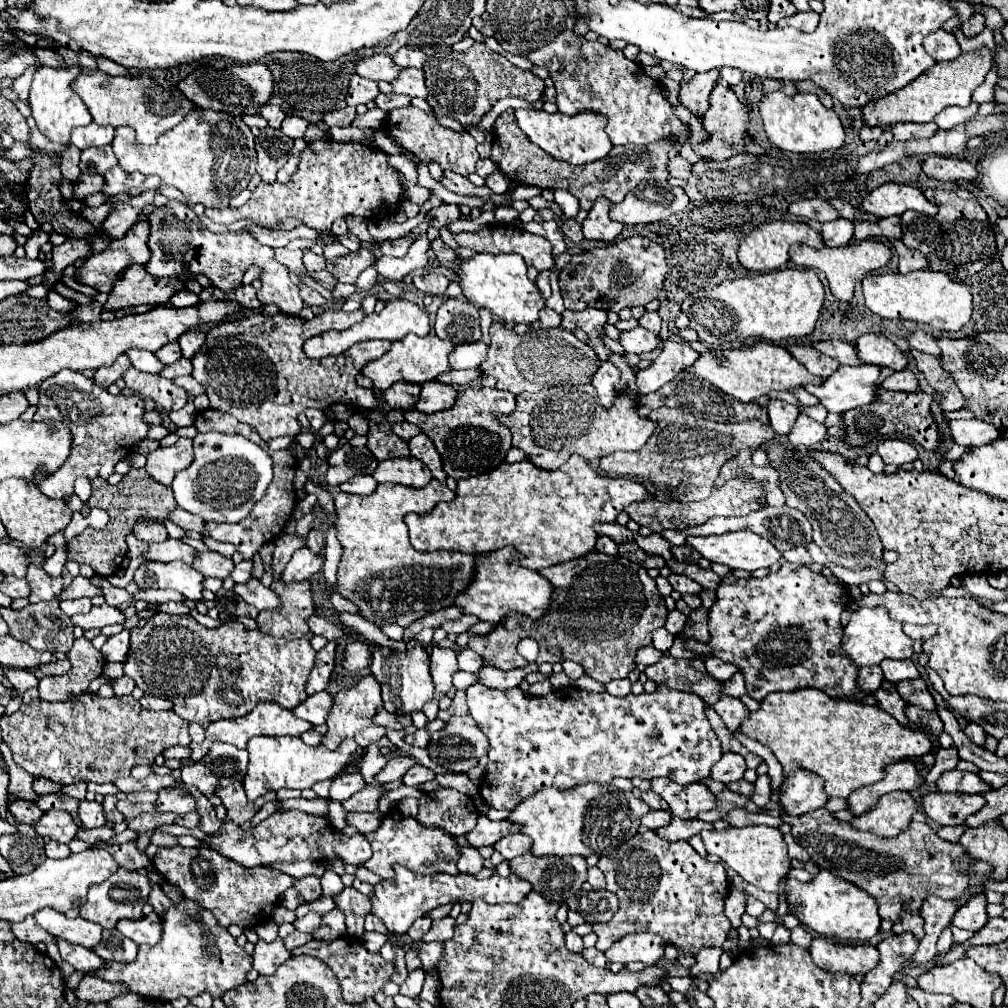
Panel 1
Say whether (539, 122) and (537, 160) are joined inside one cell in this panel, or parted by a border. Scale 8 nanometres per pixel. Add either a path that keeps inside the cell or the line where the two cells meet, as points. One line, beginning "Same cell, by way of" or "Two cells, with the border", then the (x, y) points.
Two cells, with the border (520, 126), (520, 129), (528, 136), (528, 139), (532, 140), (534, 145), (540, 147), (548, 155), (551, 155), (552, 159), (556, 159), (557, 162)

